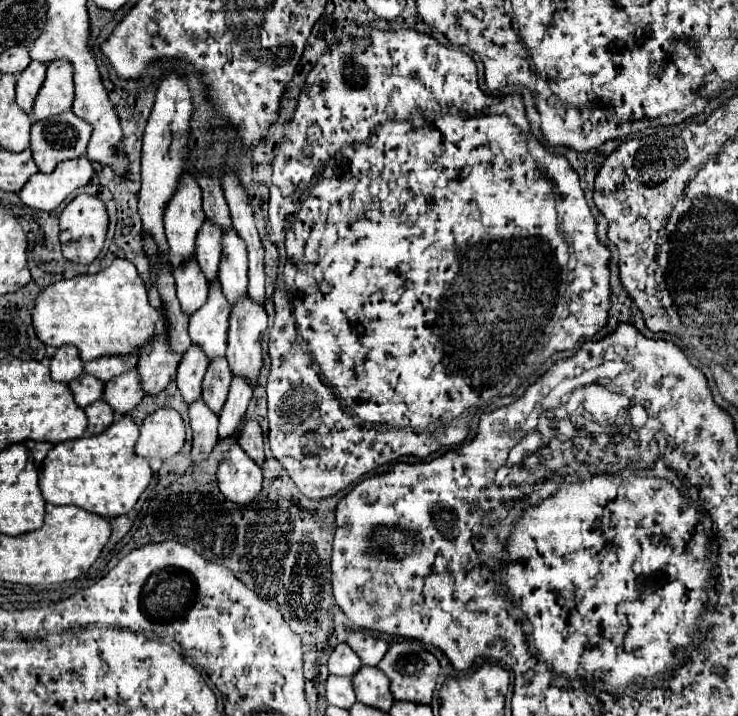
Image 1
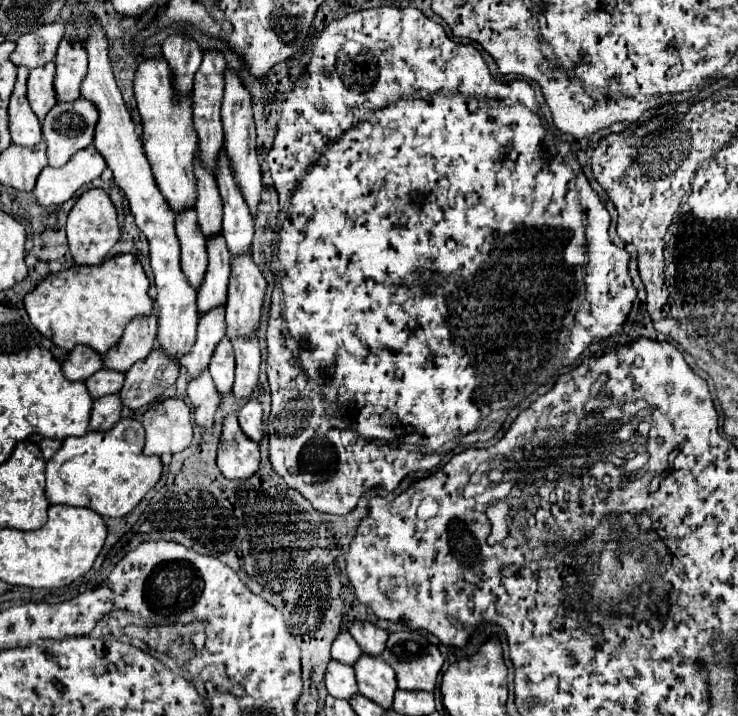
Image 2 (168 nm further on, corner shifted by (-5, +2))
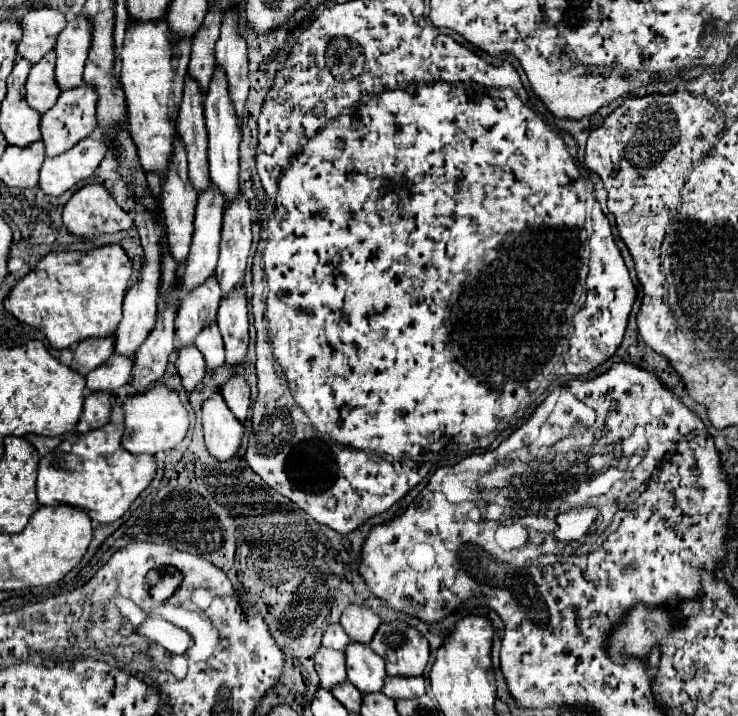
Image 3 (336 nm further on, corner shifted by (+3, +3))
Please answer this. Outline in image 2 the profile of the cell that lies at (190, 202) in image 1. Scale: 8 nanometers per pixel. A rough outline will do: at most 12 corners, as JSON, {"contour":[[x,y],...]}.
{"contour":[[166,60],[134,78],[144,150],[174,214],[196,206],[192,100]]}

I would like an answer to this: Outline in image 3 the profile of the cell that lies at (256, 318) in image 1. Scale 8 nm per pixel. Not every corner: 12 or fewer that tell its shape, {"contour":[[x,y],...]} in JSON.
{"contour":[[248,197],[224,209],[216,279],[224,293],[244,285],[252,245]]}

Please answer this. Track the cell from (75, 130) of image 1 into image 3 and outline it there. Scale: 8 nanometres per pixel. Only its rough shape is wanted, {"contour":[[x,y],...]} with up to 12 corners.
{"contour":[[62,91],[42,115],[48,157],[96,129],[96,91]]}

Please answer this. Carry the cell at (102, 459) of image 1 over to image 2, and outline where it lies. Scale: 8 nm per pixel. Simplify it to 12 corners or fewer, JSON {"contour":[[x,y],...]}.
{"contour":[[144,428],[66,438],[46,462],[50,504],[132,512],[160,480]]}

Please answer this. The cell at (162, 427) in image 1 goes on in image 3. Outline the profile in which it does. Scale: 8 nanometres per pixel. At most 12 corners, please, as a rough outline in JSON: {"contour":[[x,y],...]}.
{"contour":[[164,383],[122,401],[122,447],[154,455],[184,439],[186,405]]}

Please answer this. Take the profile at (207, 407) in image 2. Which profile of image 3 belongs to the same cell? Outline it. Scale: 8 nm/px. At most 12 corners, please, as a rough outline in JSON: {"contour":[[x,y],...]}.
{"contour":[[194,343],[176,347],[176,369],[190,393],[206,375],[206,363]]}

